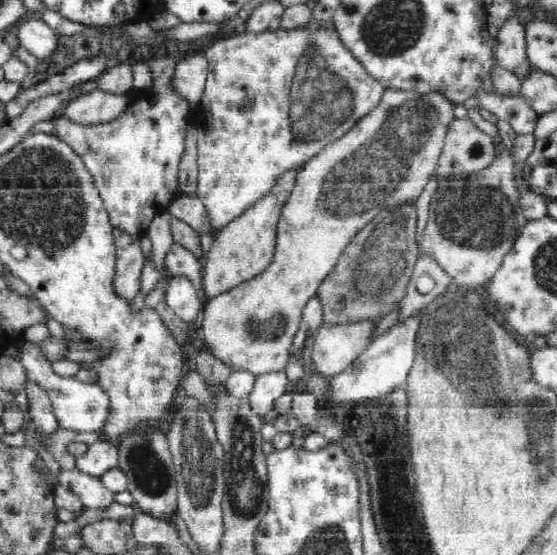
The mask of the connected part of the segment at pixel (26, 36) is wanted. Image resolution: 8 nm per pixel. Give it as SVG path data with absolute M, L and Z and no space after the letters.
M29 18L17 31L18 41L27 51L38 57L40 61L51 57L55 51L58 34L44 20Z

